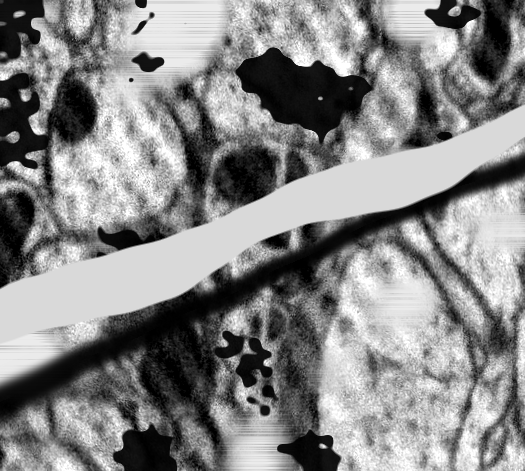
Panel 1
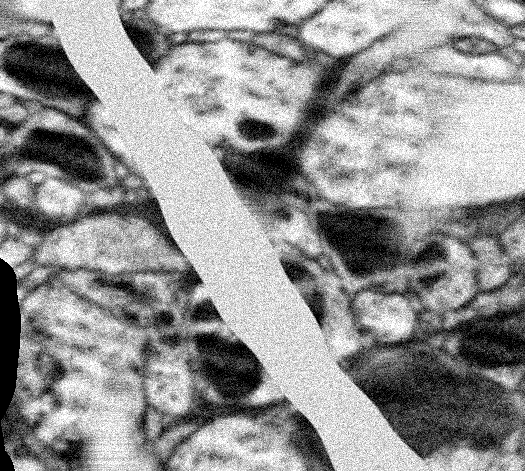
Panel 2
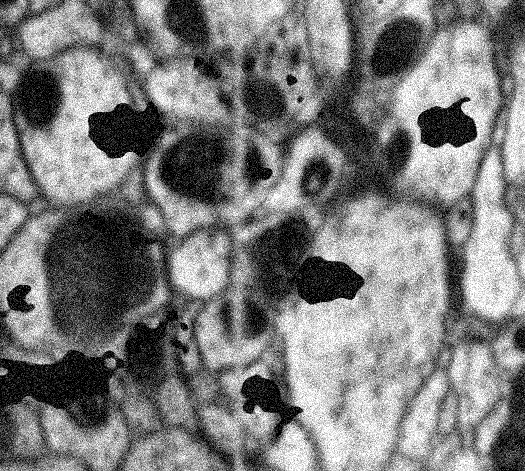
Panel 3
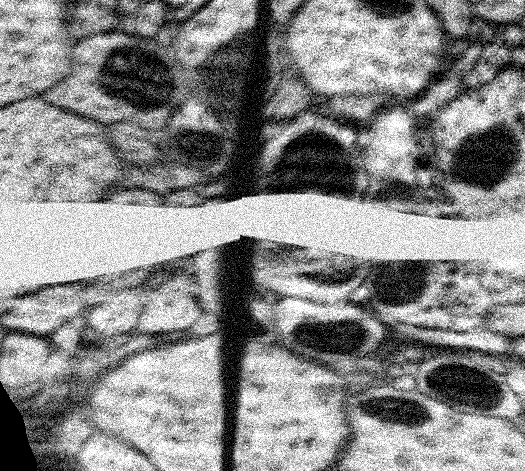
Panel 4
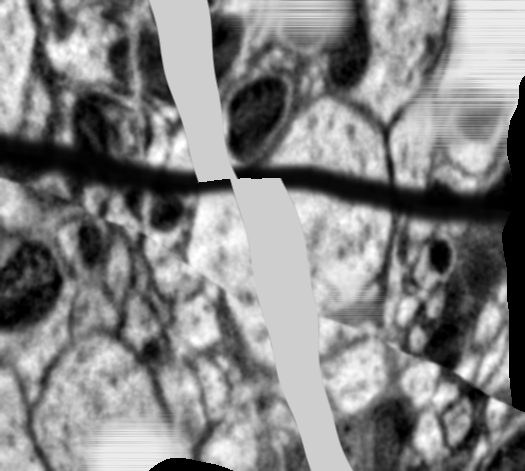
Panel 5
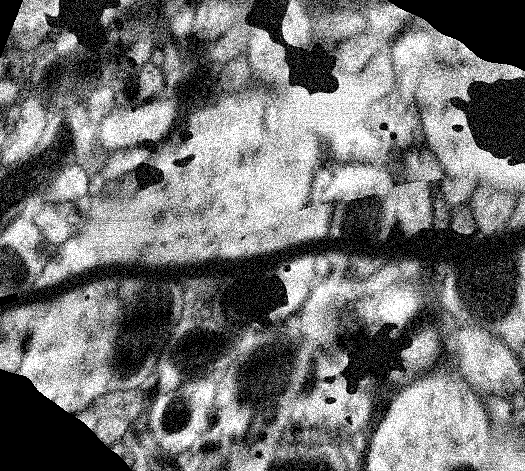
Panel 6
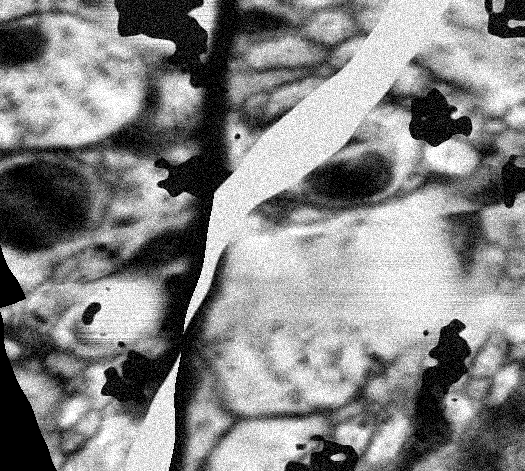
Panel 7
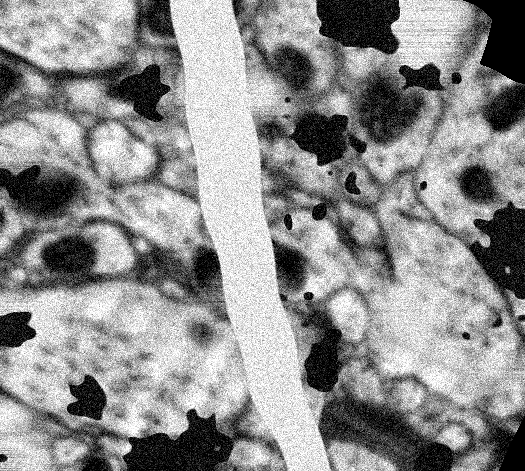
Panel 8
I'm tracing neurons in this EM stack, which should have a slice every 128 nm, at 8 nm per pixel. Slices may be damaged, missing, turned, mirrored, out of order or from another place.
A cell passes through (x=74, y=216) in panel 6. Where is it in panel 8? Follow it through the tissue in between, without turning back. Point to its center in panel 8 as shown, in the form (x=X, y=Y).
(x=65, y=454)

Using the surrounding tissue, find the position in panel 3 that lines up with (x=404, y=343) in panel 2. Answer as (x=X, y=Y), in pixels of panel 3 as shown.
(x=166, y=282)

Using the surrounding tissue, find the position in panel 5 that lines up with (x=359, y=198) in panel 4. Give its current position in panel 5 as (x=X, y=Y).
(x=127, y=101)

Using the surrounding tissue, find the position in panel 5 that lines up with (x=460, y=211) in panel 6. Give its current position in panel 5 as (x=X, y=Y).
(x=125, y=268)

